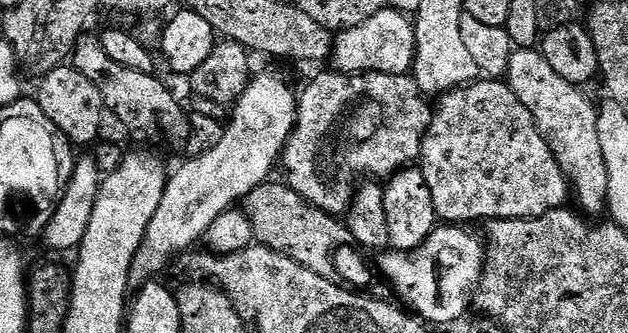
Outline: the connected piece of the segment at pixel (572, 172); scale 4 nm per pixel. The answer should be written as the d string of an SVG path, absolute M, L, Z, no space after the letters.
M567 81L561 88L551 91L547 96L548 106L536 118L536 126L550 144L558 166L567 177L573 200L575 198L578 204L576 207L584 215L594 218L593 216L606 211L609 176L599 144L596 111L593 106L591 110L590 102L580 92L582 91L576 85Z

